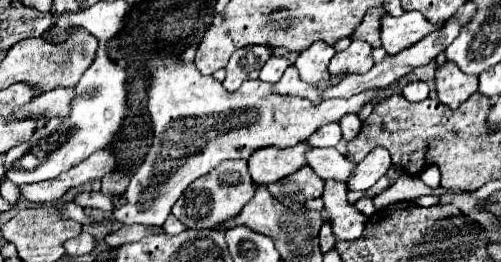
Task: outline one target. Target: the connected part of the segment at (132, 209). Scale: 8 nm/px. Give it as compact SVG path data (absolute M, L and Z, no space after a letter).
M162 55L162 57L152 57L148 61L146 71L152 77L150 89L148 89L148 113L152 119L152 129L154 129L154 139L152 145L148 147L148 153L142 161L142 165L134 171L128 189L124 191L126 203L118 209L114 209L114 219L122 221L124 225L140 223L140 225L152 225L152 227L162 227L166 217L172 211L172 205L178 201L182 191L196 181L198 177L210 173L216 165L220 165L226 159L248 159L256 149L260 147L292 147L300 141L306 141L316 129L320 129L326 123L340 121L344 115L358 113L366 103L374 101L376 97L388 97L396 91L400 81L386 89L372 89L372 91L362 91L350 99L328 99L320 103L312 103L310 99L304 97L292 97L292 95L280 95L274 93L272 83L262 83L262 81L244 81L240 89L228 93L220 81L214 77L204 77L192 63L184 65L178 57L174 55Z

